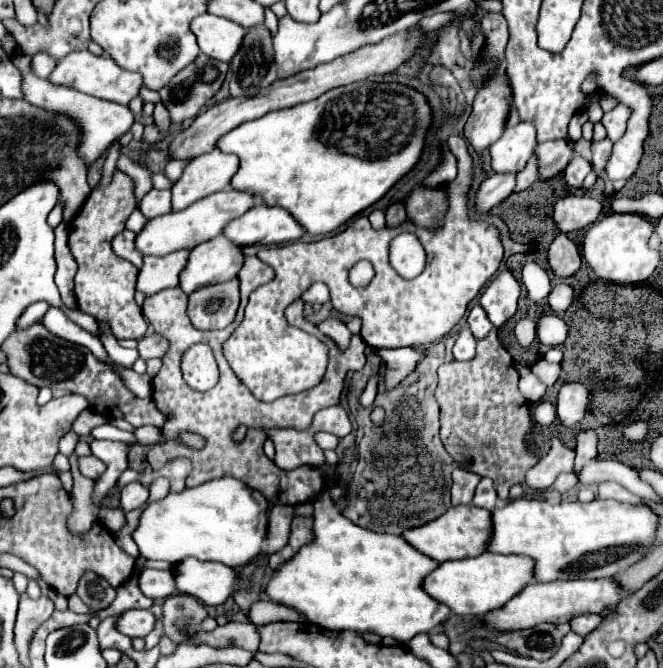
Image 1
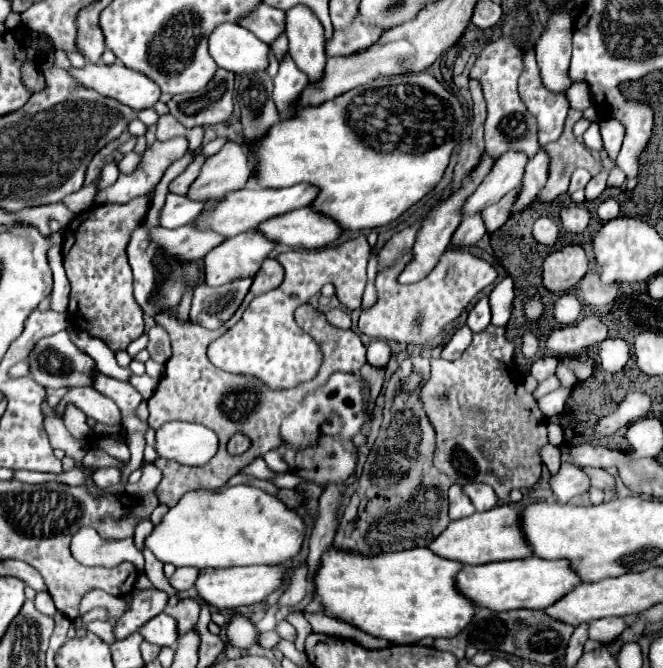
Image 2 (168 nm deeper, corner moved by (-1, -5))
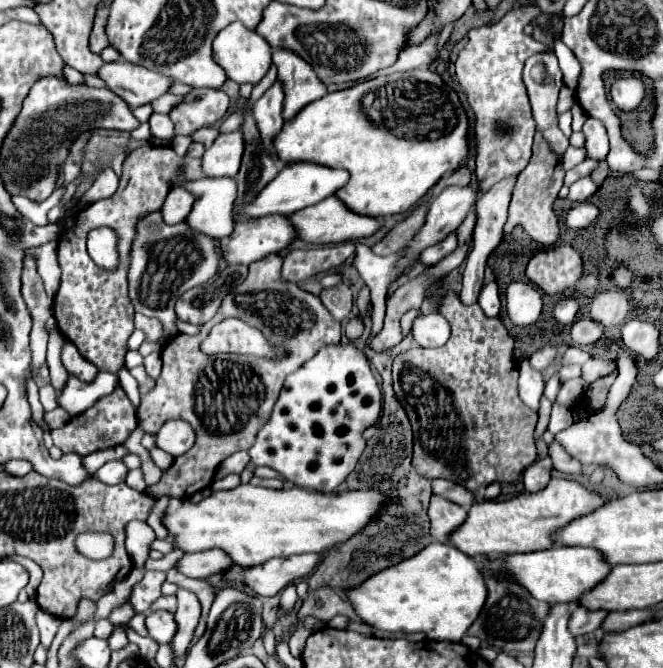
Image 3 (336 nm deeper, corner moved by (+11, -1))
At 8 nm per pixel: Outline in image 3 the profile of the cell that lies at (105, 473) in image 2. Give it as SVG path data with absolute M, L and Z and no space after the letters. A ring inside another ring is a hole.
M110 461L96 471L96 479L100 479L106 485L124 483L126 475L128 475L128 467L124 465L124 461Z

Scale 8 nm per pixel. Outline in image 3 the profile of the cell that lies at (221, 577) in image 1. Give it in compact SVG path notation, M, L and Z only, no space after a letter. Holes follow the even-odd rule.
M304 553L292 555L288 559L270 559L264 565L250 569L236 565L226 575L230 581L248 583L262 597L272 597L280 593L288 583L310 575L320 561L322 557L318 553Z

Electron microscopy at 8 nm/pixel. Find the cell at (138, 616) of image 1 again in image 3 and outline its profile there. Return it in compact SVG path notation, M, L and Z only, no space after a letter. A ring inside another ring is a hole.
M152 611L146 619L146 627L156 643L170 643L178 631L176 619L170 611Z

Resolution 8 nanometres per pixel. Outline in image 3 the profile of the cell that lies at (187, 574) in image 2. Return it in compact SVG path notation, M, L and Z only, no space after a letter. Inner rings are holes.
M210 549L210 551L200 551L200 553L186 553L178 563L178 571L182 571L186 577L196 577L196 579L206 579L216 573L224 573L230 567L234 567L234 561L230 555L222 549Z

